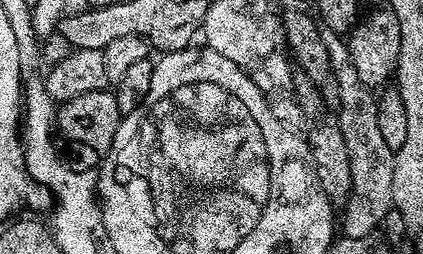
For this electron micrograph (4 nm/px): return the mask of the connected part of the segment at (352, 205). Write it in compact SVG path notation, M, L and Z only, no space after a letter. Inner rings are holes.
M329 34L325 36L325 45L331 78L339 86L339 102L341 103L339 119L343 130L343 142L347 146L347 158L351 162L351 192L343 205L345 213L342 216L340 213L339 228L346 236L363 238L374 235L384 225L386 214L393 208L393 158L395 153L383 142L382 132L379 131L376 118L377 101L374 93L366 88L365 84L359 82L355 62L351 62L348 43L340 35Z

